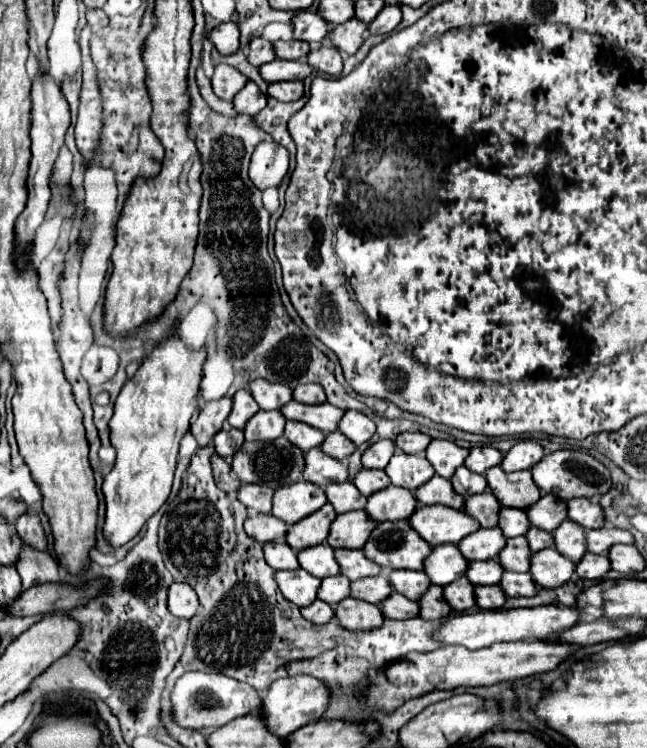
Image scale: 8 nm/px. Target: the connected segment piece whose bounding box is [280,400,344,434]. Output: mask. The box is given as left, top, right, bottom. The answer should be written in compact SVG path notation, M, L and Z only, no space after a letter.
M296 400L288 402L282 410L286 420L296 420L296 422L304 422L308 426L314 426L318 430L322 430L324 434L328 432L336 432L338 430L338 422L344 416L342 408L336 408L328 402L318 404L318 406L308 406L308 404L300 404Z

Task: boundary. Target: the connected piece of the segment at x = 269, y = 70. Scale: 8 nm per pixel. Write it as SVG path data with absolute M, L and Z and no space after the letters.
M274 60L260 66L260 74L270 84L280 80L304 80L312 72L314 68L308 62L300 62L300 60Z

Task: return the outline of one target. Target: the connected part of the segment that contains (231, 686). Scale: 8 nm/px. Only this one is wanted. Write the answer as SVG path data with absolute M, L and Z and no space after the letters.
M188 672L176 682L172 690L172 704L174 704L174 718L180 726L192 730L206 730L206 728L220 728L232 722L234 718L260 710L262 700L252 686L228 678L224 674Z

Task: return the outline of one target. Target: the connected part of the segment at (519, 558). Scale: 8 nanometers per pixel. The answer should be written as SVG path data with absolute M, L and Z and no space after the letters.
M526 536L508 540L504 550L500 552L500 564L504 564L504 570L512 570L512 572L528 572L530 558L532 558L532 552Z

